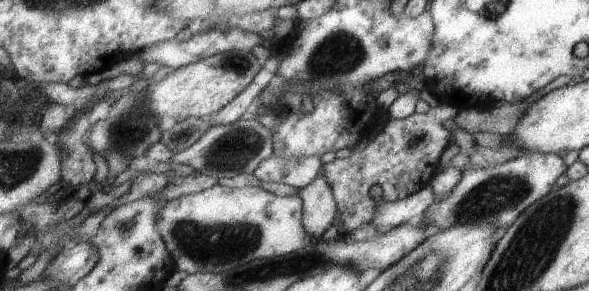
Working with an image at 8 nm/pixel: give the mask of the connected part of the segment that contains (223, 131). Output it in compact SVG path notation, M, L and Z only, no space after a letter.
M239 119L232 125L211 127L194 145L175 154L170 160L193 167L202 175L220 178L235 178L238 174L253 174L257 167L270 156L274 155L273 132L257 119L243 121Z

